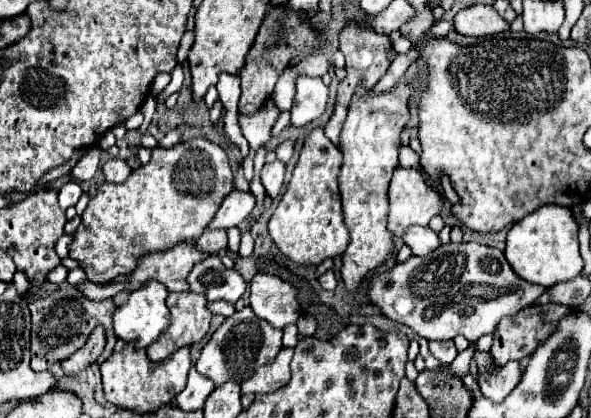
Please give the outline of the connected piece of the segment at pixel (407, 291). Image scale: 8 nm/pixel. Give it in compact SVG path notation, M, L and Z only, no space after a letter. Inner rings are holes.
M444 243L434 255L418 257L412 255L408 261L396 265L394 269L380 273L370 283L370 299L376 303L382 313L398 321L402 325L408 325L416 335L424 339L454 339L458 335L466 337L468 341L476 341L482 335L494 335L498 329L500 319L518 315L524 307L530 307L542 293L548 289L542 285L528 283L520 279L510 263L506 261L504 253L500 249L482 245L482 243Z

